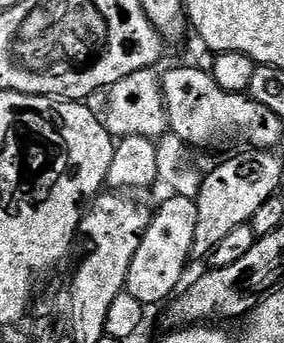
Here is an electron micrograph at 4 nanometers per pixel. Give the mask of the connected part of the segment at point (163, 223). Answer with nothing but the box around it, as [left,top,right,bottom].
[126,196,197,308]

